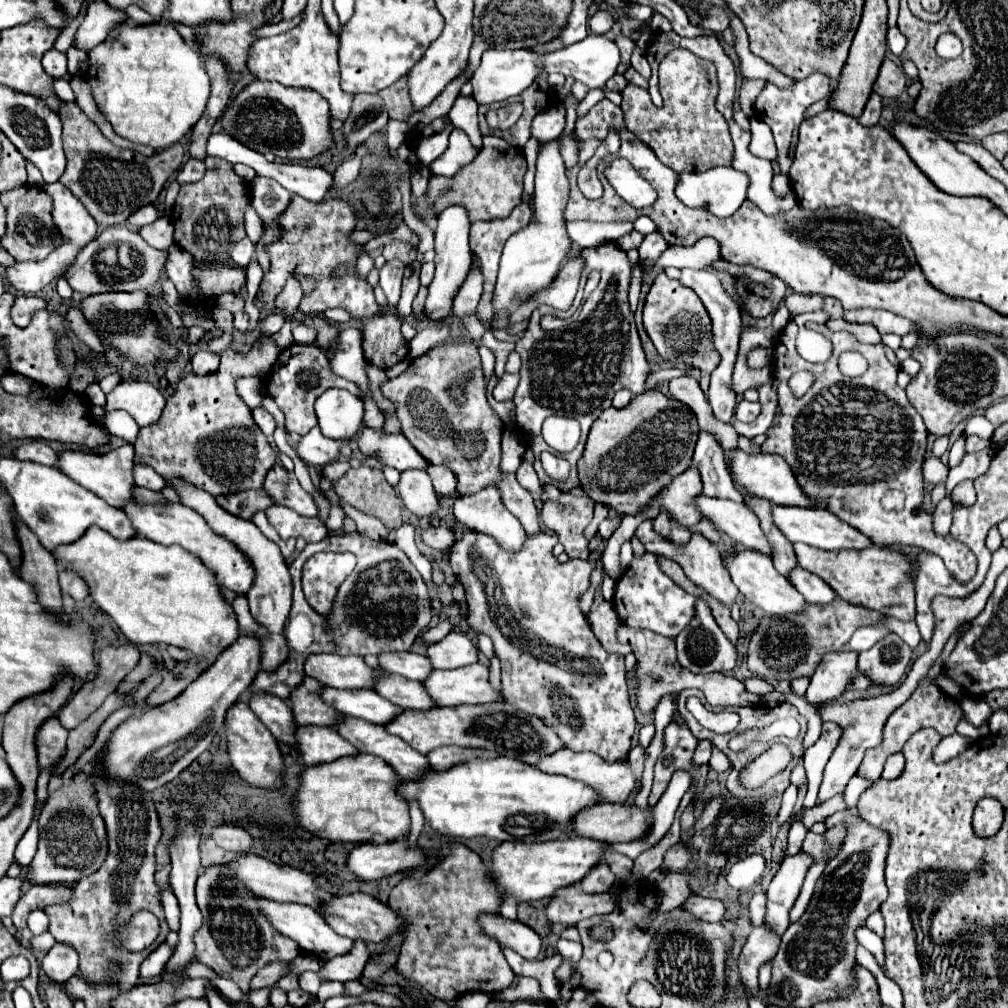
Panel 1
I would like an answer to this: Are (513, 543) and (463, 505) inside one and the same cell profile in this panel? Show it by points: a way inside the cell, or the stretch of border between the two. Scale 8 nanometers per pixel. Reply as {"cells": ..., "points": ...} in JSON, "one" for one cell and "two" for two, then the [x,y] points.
{"cells":"one","points":[[488,518]]}

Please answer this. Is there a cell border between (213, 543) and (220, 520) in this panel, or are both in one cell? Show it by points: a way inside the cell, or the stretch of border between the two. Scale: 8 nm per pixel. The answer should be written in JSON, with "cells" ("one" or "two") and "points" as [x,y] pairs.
{"cells":"two","points":[[181,503],[198,512],[214,532],[225,536],[230,542],[234,542],[251,560],[252,566],[256,571],[256,579],[252,589],[246,596]]}

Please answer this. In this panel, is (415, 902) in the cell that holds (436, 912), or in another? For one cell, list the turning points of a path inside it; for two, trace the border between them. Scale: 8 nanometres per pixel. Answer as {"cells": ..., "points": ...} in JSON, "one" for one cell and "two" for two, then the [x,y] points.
{"cells":"one","points":[[426,909]]}

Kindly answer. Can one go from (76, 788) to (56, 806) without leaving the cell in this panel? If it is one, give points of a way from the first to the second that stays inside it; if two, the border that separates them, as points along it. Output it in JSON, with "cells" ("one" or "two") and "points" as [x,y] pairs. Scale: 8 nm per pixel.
{"cells":"one","points":[[63,794]]}

